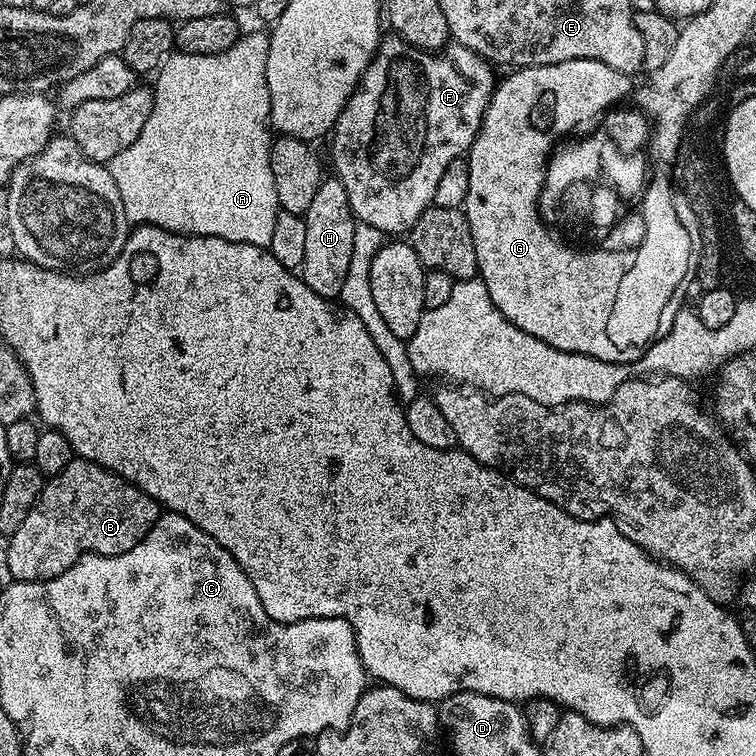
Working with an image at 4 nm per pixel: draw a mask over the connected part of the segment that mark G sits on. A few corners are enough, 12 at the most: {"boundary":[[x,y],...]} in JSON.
{"boundary":[[597,60],[509,71],[462,211],[496,309],[604,352],[616,258],[551,236],[550,153],[634,84]]}

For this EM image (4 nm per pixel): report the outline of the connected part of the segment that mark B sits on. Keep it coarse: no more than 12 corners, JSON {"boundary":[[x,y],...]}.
{"boundary":[[74,458],[7,537],[12,580],[142,542],[162,509]]}

